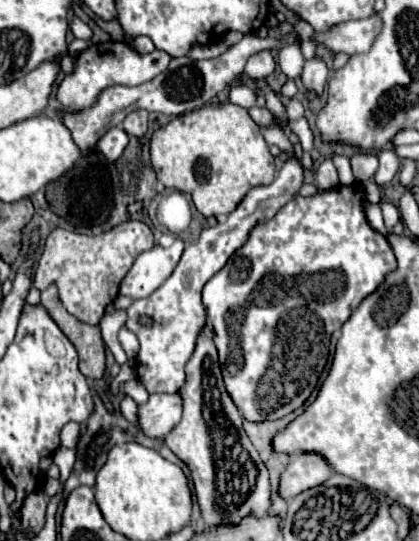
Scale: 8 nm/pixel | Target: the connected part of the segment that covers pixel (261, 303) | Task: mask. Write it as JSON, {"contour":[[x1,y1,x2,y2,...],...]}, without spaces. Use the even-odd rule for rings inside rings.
{"contour":[[337,187,311,197,297,195,273,219,257,225,245,249,237,249,227,265,203,287,203,305,215,331,225,389,241,411,241,417,251,423,265,419,275,421,299,409,325,371,331,333,351,317,357,305,371,295,395,267,397,261,389,241,367,223,363,191,357,187]]}

